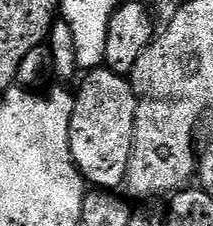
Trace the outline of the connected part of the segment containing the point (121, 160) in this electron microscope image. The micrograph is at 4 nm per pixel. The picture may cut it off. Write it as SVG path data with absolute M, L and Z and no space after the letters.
M108 68L90 70L80 79L81 87L75 90L73 115L71 116L71 156L81 177L90 187L117 192L125 185L127 168L131 164L131 152L135 140L135 108L137 97L128 77Z

